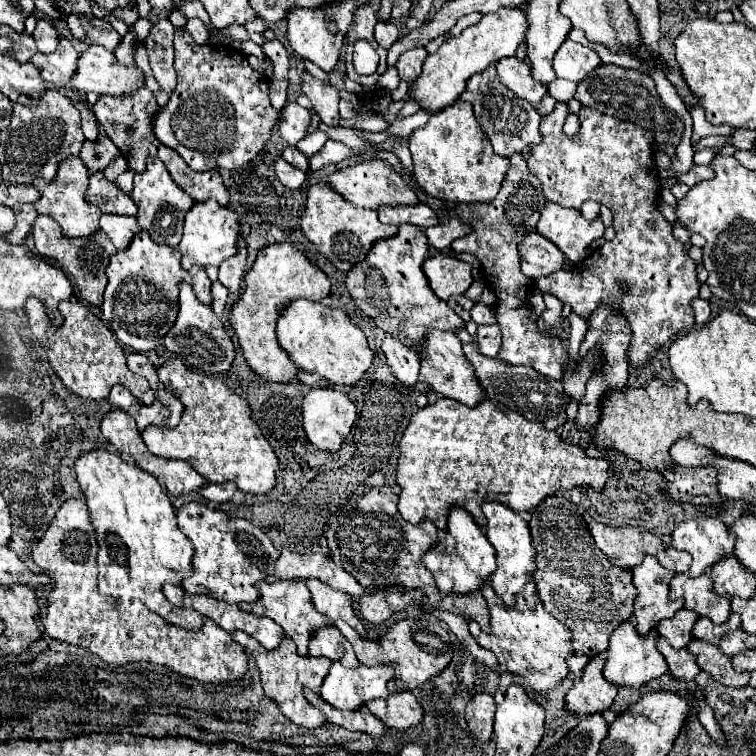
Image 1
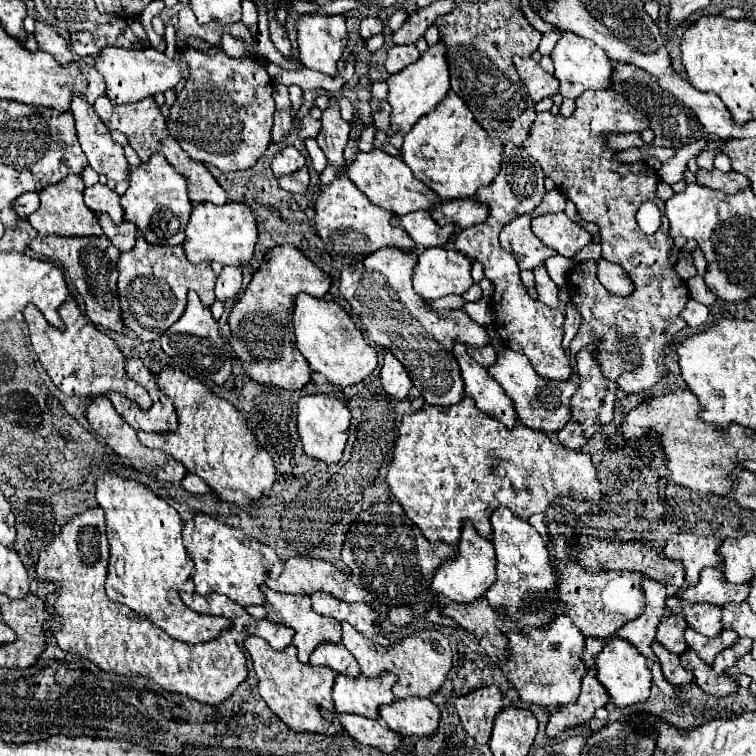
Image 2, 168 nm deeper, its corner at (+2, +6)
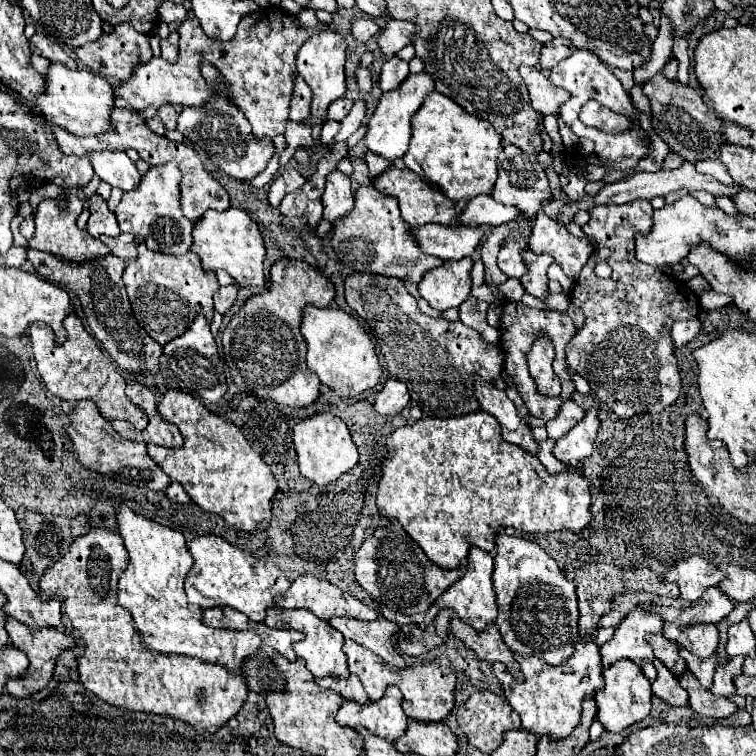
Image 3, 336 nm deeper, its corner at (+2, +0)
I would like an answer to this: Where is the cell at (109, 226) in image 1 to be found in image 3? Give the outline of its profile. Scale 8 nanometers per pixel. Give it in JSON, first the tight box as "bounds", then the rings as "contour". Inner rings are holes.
{"bounds":[100,234,138,260],"contour":[[[120,234],[116,238],[110,236],[100,236],[100,240],[110,248],[110,252],[122,260],[134,260],[138,256],[136,252],[136,244],[134,244],[134,236],[132,234]]]}

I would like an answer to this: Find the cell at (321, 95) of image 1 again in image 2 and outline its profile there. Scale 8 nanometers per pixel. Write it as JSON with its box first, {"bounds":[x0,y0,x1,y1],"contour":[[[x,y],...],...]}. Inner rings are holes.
{"bounds":[316,98,350,166],"contour":[[[334,98],[328,102],[328,108],[322,112],[320,122],[322,122],[322,128],[316,136],[316,142],[324,150],[330,164],[342,166],[344,164],[342,152],[344,152],[344,146],[348,142],[350,124],[346,120],[342,120],[340,106]]]}

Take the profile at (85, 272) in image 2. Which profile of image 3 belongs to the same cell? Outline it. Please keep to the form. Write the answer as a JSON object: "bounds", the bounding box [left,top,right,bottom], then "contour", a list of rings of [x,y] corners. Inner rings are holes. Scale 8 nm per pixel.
{"bounds":[28,248,162,376],"contour":[[[28,248],[28,262],[36,268],[40,276],[78,296],[92,336],[100,342],[100,346],[110,354],[110,358],[118,364],[122,372],[128,372],[132,376],[160,372],[162,346],[156,344],[156,340],[152,340],[132,316],[132,308],[122,282],[122,272],[126,266],[124,260],[110,254],[86,264],[62,264],[56,256],[50,256],[48,252]]]}

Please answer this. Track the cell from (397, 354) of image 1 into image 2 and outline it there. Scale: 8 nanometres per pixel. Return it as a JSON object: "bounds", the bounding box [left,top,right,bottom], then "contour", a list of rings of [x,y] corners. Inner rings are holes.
{"bounds":[380,350,413,398],"contour":[[[384,350],[384,364],[380,370],[380,378],[382,378],[384,392],[394,398],[406,398],[413,386],[404,366],[390,350]]]}

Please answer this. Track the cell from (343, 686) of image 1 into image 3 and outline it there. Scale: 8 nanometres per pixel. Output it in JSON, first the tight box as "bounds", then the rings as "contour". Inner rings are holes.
{"bounds":[336,686,408,742],"contour":[[[390,686],[382,700],[368,702],[366,706],[344,700],[336,720],[346,728],[368,728],[372,734],[388,742],[398,740],[408,728],[408,718],[402,710],[402,696],[396,686]]]}

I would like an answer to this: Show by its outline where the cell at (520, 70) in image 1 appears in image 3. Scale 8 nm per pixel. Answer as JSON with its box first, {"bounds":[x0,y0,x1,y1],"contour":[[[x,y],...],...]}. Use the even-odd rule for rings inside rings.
{"bounds":[520,66,568,114],"contour":[[[520,66],[520,76],[530,92],[532,108],[546,114],[558,114],[560,106],[568,100],[568,92],[556,88],[538,68]]]}

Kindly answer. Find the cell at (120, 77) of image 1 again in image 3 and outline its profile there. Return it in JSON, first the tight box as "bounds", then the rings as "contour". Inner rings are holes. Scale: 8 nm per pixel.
{"bounds":[116,8,326,138],"contour":[[[260,8],[248,16],[244,16],[238,24],[236,36],[230,42],[218,42],[218,40],[210,40],[204,36],[200,22],[190,14],[182,24],[177,28],[179,34],[179,54],[178,60],[174,64],[168,64],[164,58],[152,58],[146,64],[136,66],[134,74],[130,80],[122,82],[120,88],[116,90],[116,96],[122,96],[130,106],[134,106],[134,110],[144,110],[148,106],[194,106],[198,108],[200,104],[208,104],[208,100],[216,94],[216,92],[224,92],[246,116],[246,120],[252,126],[252,134],[256,138],[274,138],[278,134],[284,134],[286,122],[288,122],[288,106],[290,106],[290,98],[292,98],[292,88],[294,88],[294,76],[296,76],[296,50],[304,44],[304,40],[308,40],[308,36],[314,36],[316,32],[322,32],[326,28],[324,22],[320,22],[316,28],[306,28],[300,24],[300,20],[294,14],[288,14],[282,8]],[[202,62],[210,62],[212,66],[216,66],[216,70],[220,70],[222,74],[222,82],[226,84],[224,90],[216,90],[214,86],[208,86],[208,82],[202,78],[200,74],[200,64]]]}

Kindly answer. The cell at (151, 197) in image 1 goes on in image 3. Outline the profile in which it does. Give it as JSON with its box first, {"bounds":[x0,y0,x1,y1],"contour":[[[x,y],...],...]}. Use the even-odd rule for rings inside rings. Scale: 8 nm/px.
{"bounds":[116,162,192,254],"contour":[[[168,162],[162,166],[152,166],[140,186],[122,196],[116,208],[116,218],[122,232],[130,232],[142,238],[144,244],[154,252],[164,254],[186,254],[192,246],[192,222],[180,210],[180,170],[176,164]]]}

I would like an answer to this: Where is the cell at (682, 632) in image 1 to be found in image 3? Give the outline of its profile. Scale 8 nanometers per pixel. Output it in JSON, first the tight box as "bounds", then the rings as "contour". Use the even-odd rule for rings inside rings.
{"bounds":[648,634,686,676],"contour":[[[652,634],[648,636],[648,644],[654,650],[654,656],[670,670],[674,672],[674,676],[682,676],[686,672],[686,660],[678,656],[680,648],[676,644],[672,644],[670,640],[666,640],[662,634]]]}

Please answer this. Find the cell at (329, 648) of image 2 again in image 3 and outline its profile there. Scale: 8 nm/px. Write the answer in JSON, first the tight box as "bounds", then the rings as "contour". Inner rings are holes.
{"bounds":[316,674,368,704],"contour":[[[350,674],[348,680],[340,680],[336,676],[326,676],[326,678],[316,678],[316,684],[320,688],[326,688],[326,690],[332,690],[336,694],[340,694],[342,698],[346,700],[352,700],[356,704],[368,704],[368,694],[364,692],[360,680]]]}

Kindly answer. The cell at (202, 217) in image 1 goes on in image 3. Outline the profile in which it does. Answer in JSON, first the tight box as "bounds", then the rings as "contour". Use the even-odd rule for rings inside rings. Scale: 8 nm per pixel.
{"bounds":[192,208,264,286],"contour":[[[228,208],[224,212],[208,210],[200,222],[194,224],[194,244],[192,252],[196,252],[202,260],[204,270],[226,270],[240,286],[264,286],[264,240],[258,230],[258,224],[238,208]]]}

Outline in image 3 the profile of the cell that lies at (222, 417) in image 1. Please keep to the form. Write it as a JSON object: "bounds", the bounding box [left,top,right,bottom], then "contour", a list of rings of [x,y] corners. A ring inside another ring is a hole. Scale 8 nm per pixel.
{"bounds":[148,390,278,532],"contour":[[[170,390],[158,402],[164,420],[178,426],[184,436],[182,448],[162,448],[148,444],[150,458],[182,488],[202,510],[222,516],[230,526],[248,532],[250,526],[268,526],[270,508],[278,484],[268,464],[254,452],[242,432],[226,418],[208,412],[190,394]]]}

